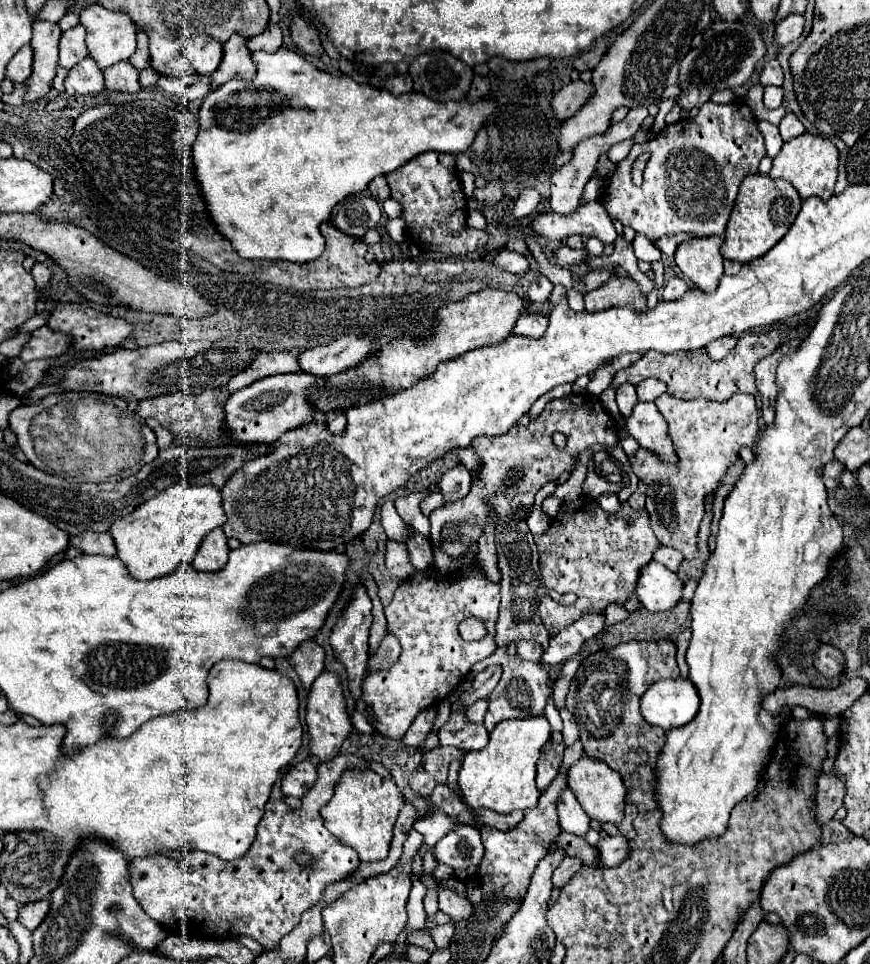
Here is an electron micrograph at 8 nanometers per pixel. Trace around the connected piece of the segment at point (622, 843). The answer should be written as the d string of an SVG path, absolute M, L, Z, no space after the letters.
M622 835L600 839L596 847L600 851L600 861L604 867L618 867L620 859L626 859L626 853L630 851L628 839Z

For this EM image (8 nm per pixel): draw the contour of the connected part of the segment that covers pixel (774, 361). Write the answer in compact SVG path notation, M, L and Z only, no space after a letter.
M800 341L784 343L776 353L764 357L764 359L758 361L756 367L754 367L758 393L760 393L760 397L768 399L772 405L774 405L774 401L776 401L776 395L778 395L778 387L776 387L776 367L780 365L782 355L788 355L788 353L792 353L792 351L798 349L798 343L800 343Z

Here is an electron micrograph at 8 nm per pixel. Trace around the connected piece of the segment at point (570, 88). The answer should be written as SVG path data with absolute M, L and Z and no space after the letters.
M582 79L578 81L570 81L568 85L564 85L552 99L552 107L554 107L554 113L560 121L566 121L570 119L572 115L576 115L584 105L586 101L594 95L594 85L592 81L590 83L584 83Z

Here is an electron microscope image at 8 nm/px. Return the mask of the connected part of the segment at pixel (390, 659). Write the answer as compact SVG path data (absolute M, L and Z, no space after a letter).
M388 633L384 641L380 643L378 651L370 657L370 671L380 671L380 669L390 669L400 657L400 641Z

